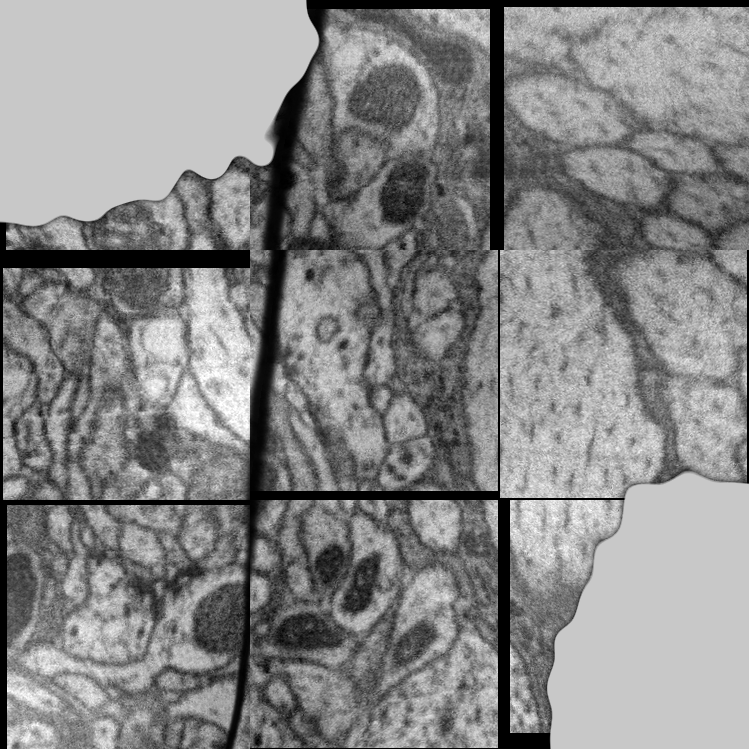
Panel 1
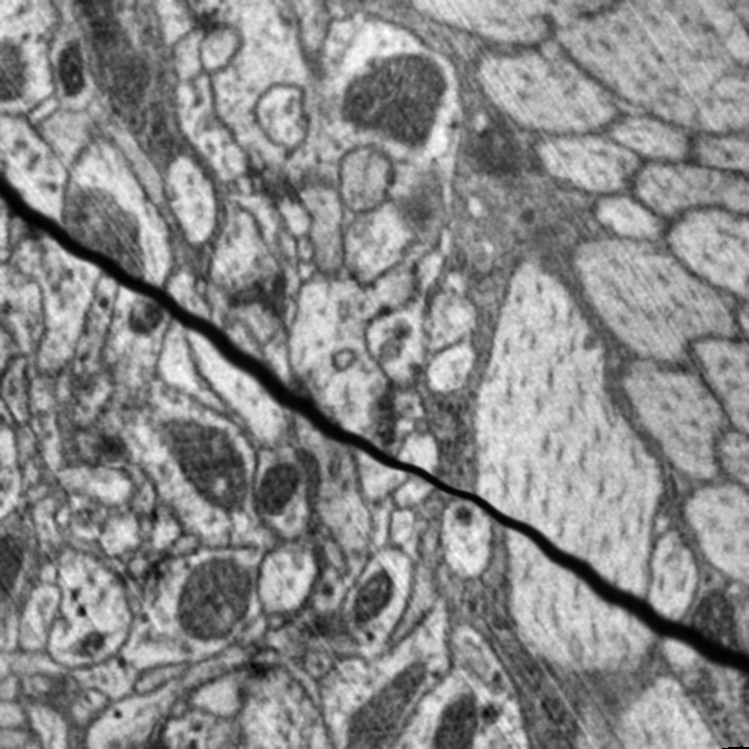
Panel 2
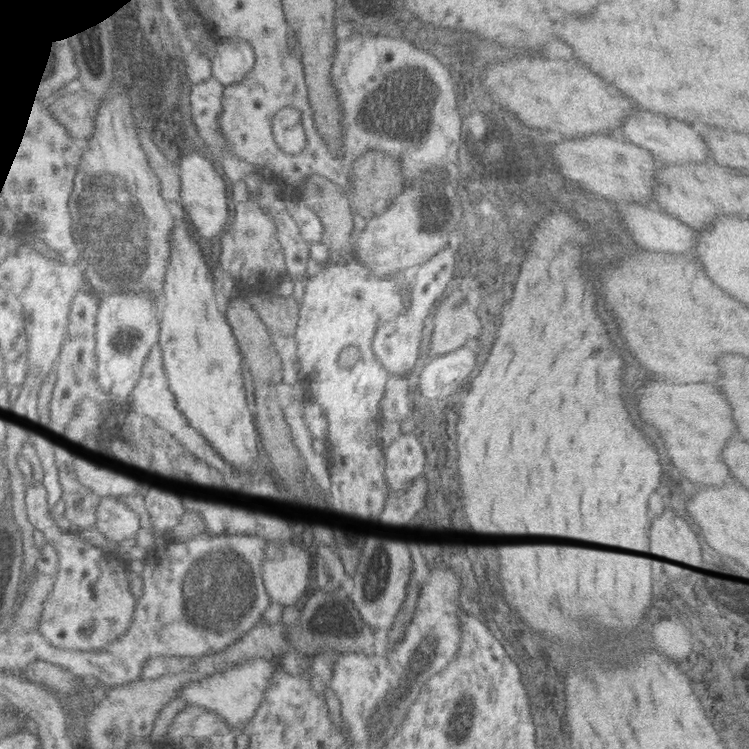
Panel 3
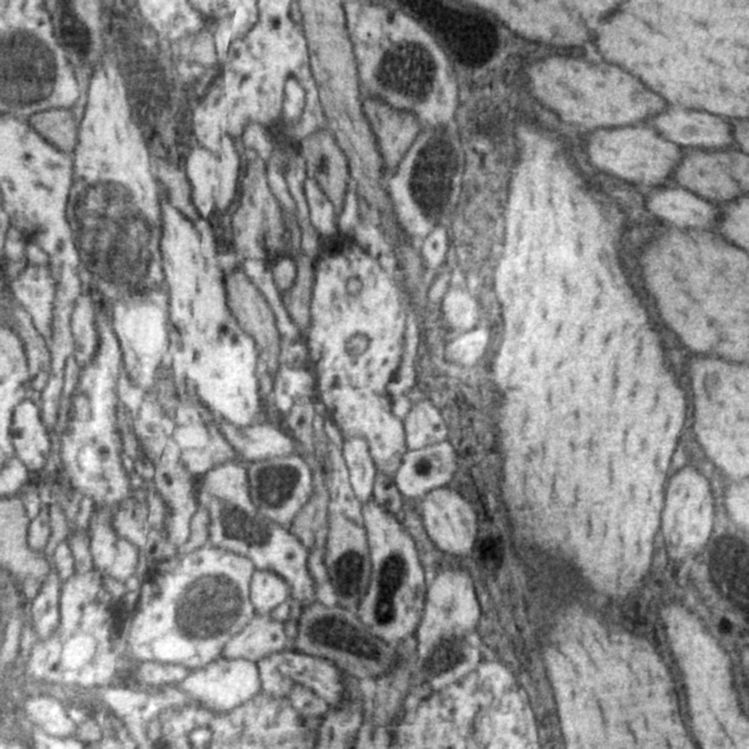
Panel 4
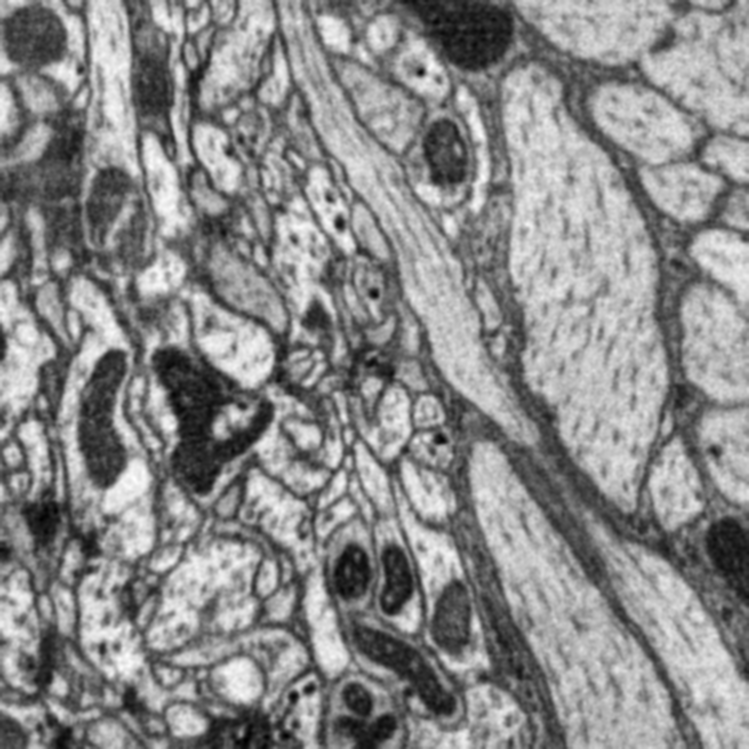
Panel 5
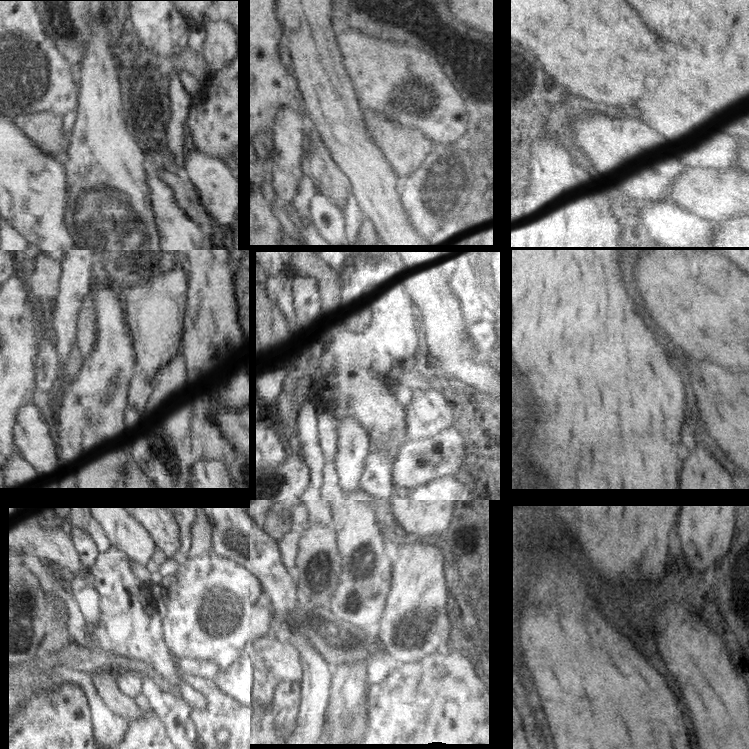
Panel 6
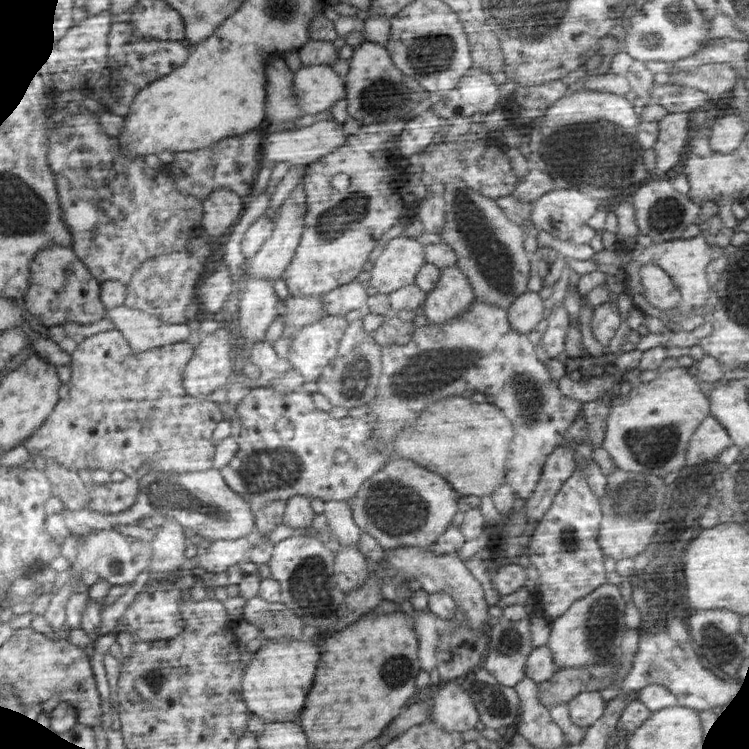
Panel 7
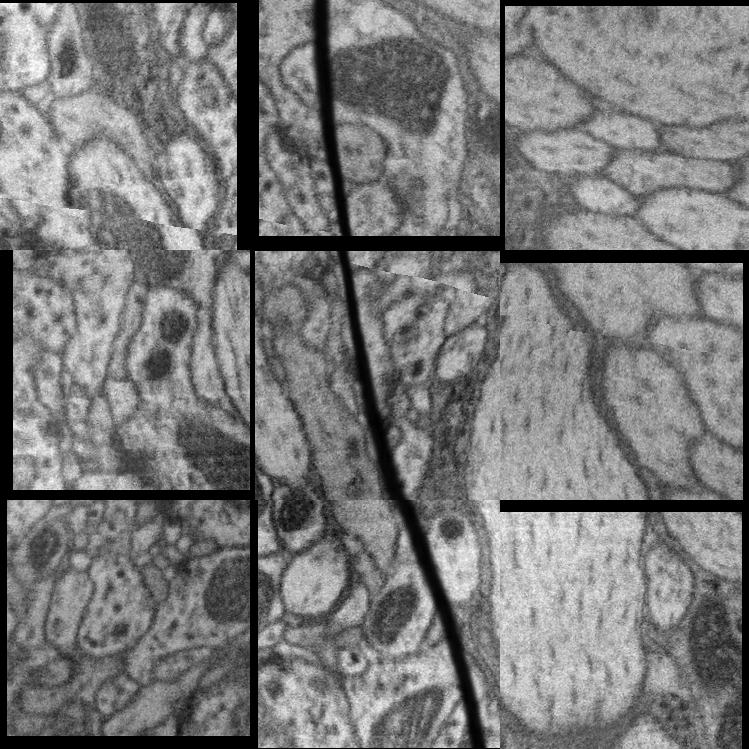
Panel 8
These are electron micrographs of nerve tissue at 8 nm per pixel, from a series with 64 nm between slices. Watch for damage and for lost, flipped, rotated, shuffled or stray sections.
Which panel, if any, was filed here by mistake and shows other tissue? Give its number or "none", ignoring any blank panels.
7

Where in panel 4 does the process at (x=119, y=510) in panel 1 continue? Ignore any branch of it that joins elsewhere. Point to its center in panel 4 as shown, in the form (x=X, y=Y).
(x=133, y=518)

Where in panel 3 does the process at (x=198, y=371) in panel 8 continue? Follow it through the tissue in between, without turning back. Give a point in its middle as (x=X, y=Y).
(x=153, y=396)

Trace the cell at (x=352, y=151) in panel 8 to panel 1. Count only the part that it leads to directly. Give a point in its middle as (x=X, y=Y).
(x=363, y=157)

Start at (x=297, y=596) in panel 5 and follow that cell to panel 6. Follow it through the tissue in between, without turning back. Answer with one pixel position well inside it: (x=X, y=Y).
(x=254, y=623)

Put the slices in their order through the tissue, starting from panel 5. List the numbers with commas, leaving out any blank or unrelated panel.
5, 6, 4, 1, 3, 2, 8

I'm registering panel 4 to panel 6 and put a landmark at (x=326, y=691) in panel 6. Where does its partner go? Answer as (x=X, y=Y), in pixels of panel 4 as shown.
(x=360, y=708)

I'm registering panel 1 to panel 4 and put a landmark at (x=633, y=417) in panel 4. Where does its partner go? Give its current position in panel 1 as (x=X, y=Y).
(x=616, y=434)

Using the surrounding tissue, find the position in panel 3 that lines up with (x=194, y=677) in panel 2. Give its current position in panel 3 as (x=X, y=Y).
(x=201, y=672)

